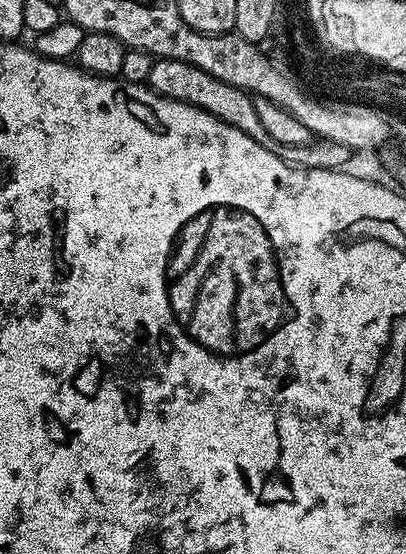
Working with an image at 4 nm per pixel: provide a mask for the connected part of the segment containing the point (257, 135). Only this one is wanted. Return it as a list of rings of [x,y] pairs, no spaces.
[[[176,59],[155,60],[148,84],[161,97],[200,107],[212,114],[217,121],[223,121],[244,131],[244,135],[252,139],[263,143],[270,141],[267,131],[264,131],[264,126],[260,123],[259,116],[256,115],[254,97],[243,89],[237,89],[228,83],[220,83],[220,79],[212,79],[208,71],[200,71],[200,67],[192,67],[192,63],[180,63]]]

